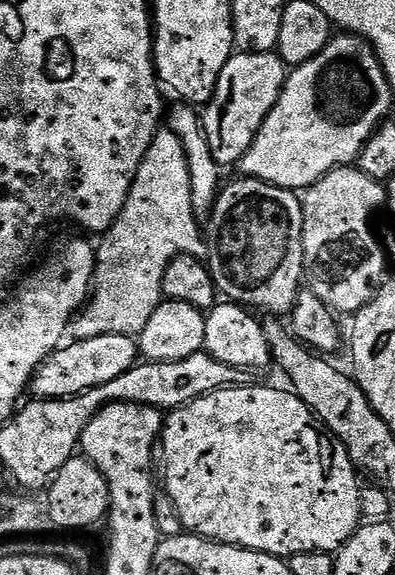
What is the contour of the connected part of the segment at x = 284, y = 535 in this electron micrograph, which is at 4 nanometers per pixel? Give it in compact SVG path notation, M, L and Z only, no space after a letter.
M225 388L204 394L184 406L173 409L165 417L160 437L160 456L166 459L166 484L164 490L172 498L180 514L180 522L187 533L203 536L206 540L215 540L217 544L234 544L237 548L247 548L253 552L263 552L269 556L289 558L301 552L337 553L352 538L352 534L363 523L361 496L364 488L358 485L360 473L354 467L348 450L322 425L314 411L295 396L293 391L282 388Z

